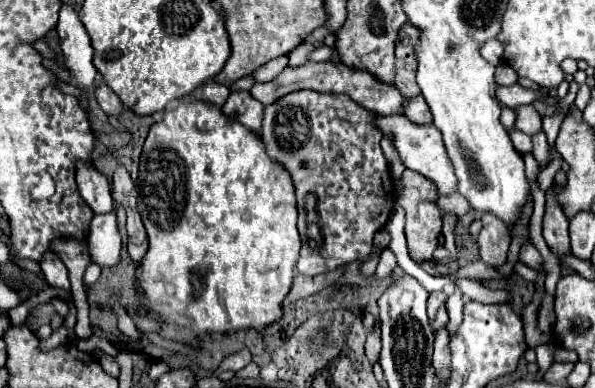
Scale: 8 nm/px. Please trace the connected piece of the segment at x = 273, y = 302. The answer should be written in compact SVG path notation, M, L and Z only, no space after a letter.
M191 101L191 103L179 103L175 109L165 111L165 117L161 123L155 123L149 129L149 135L145 139L145 153L141 153L139 163L139 179L137 179L137 207L143 219L143 225L147 229L149 249L139 261L141 275L137 279L137 289L147 299L147 311L149 317L155 321L165 323L157 333L165 339L189 343L193 347L199 347L199 335L201 333L229 333L239 329L263 329L275 321L281 319L281 301L291 289L291 281L295 275L295 263L299 257L301 241L297 233L297 205L295 205L295 187L291 185L291 179L283 169L277 165L271 165L271 159L267 157L261 139L251 133L249 129L243 129L241 125L235 125L233 121L227 121L217 105L209 105L205 101Z

